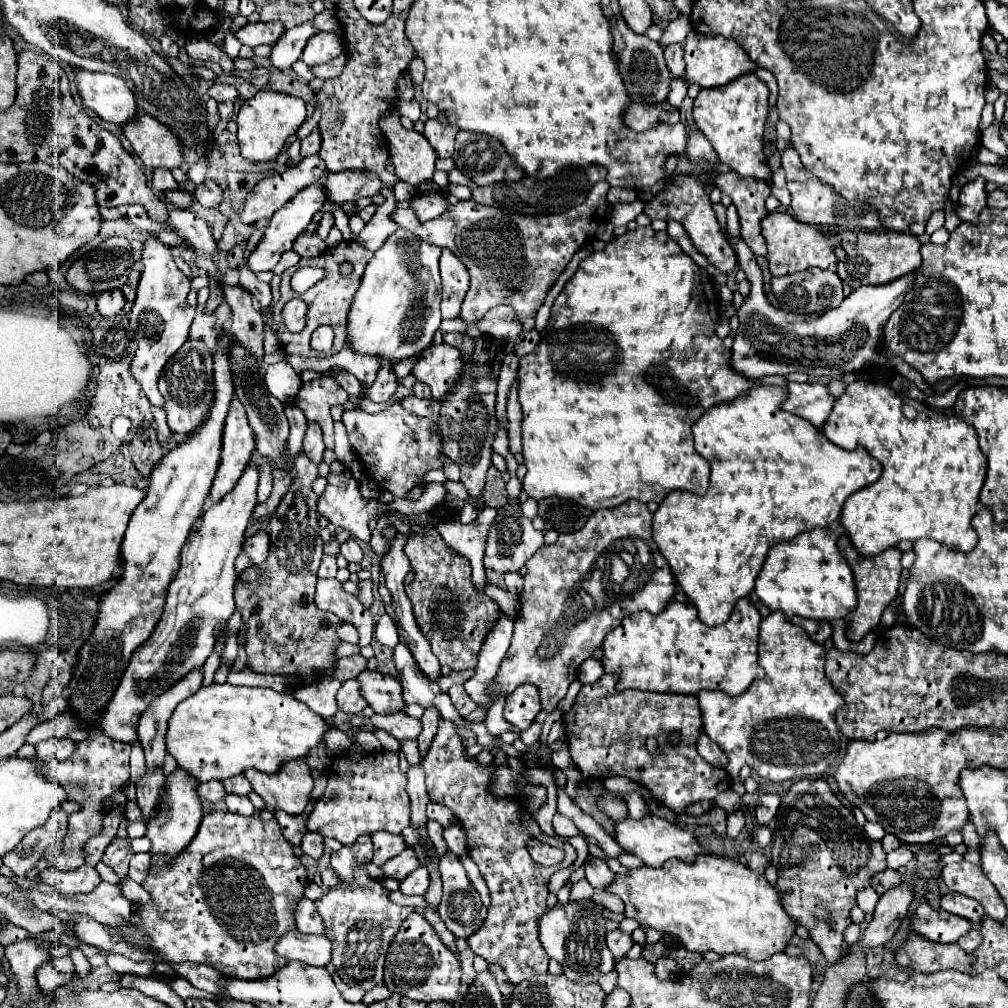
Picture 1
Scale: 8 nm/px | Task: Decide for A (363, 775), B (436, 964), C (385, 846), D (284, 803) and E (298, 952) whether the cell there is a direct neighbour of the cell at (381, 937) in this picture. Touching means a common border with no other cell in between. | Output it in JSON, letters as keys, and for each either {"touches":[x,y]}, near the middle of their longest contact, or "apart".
{"A":{"touches":[357,838]},"B":{"touches":[391,944]},"C":{"touches":[372,848]},"D":"apart","E":{"touches":[331,945]}}

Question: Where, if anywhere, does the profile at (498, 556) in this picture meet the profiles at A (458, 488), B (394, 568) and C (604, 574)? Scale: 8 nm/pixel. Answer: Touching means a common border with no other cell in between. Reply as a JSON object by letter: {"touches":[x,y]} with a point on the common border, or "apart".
{"A":"apart","B":"apart","C":{"touches":[533,555]}}

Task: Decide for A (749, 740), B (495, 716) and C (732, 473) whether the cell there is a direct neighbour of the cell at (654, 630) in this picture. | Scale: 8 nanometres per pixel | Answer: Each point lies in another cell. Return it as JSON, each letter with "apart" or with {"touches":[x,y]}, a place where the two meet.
{"A":{"touches":[754,681]},"B":"apart","C":{"touches":[714,625]}}

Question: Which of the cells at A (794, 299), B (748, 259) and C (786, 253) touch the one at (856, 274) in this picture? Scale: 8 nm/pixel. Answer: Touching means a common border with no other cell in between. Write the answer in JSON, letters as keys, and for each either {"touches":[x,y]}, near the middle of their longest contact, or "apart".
{"A":{"touches":[837,274]},"B":{"touches":[884,283]},"C":{"touches":[851,241]}}

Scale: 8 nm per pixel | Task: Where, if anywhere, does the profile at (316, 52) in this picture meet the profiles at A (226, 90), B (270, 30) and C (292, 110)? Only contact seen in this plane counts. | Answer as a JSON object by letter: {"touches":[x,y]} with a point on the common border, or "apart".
{"A":"apart","B":"apart","C":"apart"}

